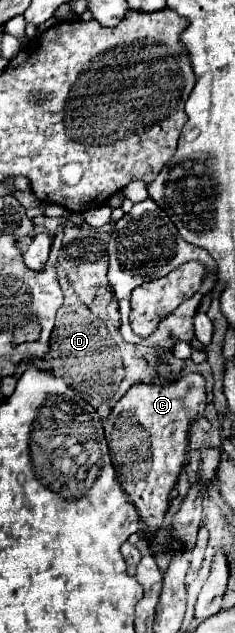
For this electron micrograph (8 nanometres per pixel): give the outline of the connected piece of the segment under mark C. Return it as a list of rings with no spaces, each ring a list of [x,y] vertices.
[[[158,359],[156,371],[154,383],[134,383],[102,421],[118,481],[148,527],[148,535],[156,535],[164,523],[170,491],[186,463],[190,427],[206,407],[206,379],[200,373],[188,373],[170,381],[172,369],[164,359]]]

